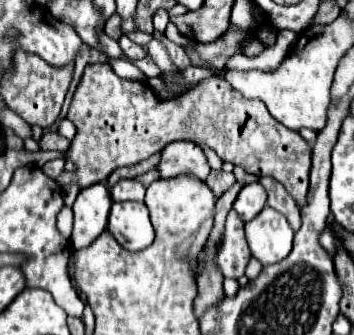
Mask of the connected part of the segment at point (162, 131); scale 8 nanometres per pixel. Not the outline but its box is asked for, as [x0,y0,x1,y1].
[59,62,311,206]

